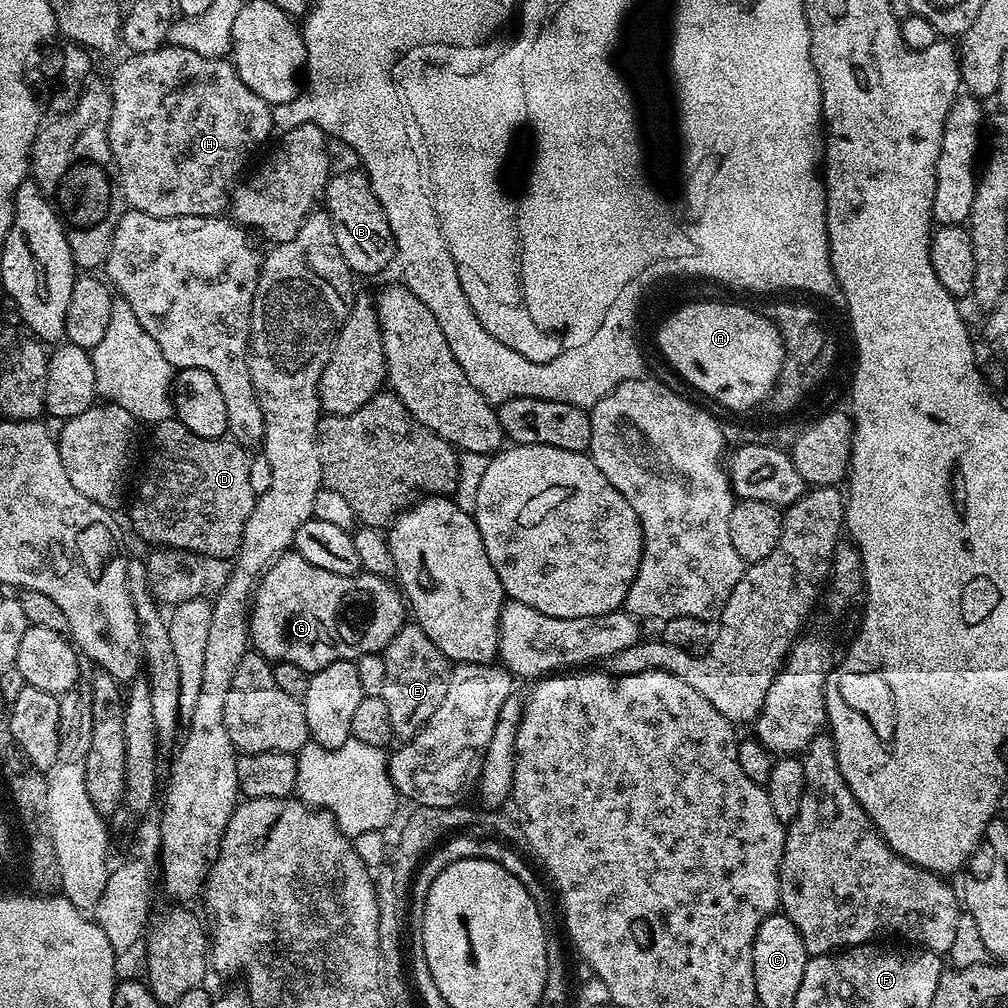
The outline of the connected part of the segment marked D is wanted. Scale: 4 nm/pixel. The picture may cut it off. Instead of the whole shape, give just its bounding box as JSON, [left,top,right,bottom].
[132,418,256,558]

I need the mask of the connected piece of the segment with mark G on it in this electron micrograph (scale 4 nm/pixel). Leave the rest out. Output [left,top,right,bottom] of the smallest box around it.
[248,550,406,674]

